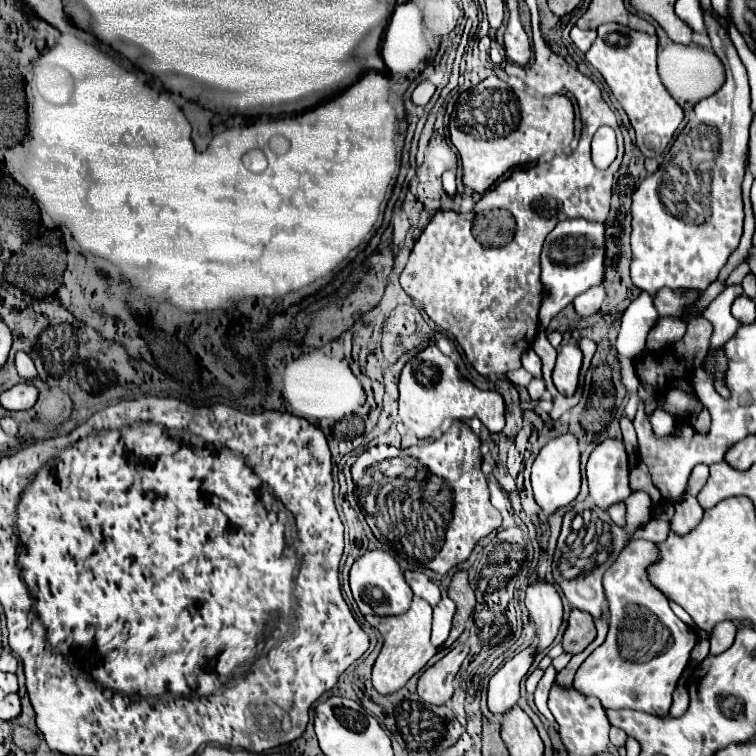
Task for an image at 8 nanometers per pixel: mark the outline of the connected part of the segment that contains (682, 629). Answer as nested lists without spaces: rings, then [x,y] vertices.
[[[632,540],[604,574],[610,604],[608,638],[582,662],[574,684],[582,694],[600,698],[606,710],[632,708],[666,716],[672,706],[672,692],[698,642],[696,632],[670,610],[668,600],[648,582],[644,568],[652,560],[656,560],[656,546],[648,540]]]

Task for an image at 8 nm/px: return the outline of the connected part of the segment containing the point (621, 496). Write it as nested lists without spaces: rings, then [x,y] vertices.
[[[608,438],[592,450],[586,464],[586,476],[590,498],[598,508],[608,510],[612,504],[618,504],[632,494],[628,472],[628,456],[620,440]]]

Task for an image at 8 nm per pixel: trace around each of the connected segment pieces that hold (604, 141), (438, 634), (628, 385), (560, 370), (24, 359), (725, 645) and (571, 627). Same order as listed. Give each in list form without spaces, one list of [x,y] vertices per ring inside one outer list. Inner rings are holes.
[[[602,126],[592,140],[592,162],[596,168],[608,168],[616,158],[616,134],[610,126]]]
[[[446,592],[442,594],[442,600],[436,604],[434,608],[434,624],[432,624],[432,644],[436,648],[440,648],[444,644],[444,640],[448,638],[450,626],[452,626],[452,616],[454,616],[454,602],[446,596]]]
[[[618,356],[618,362],[620,362],[620,382],[622,382],[622,386],[626,388],[628,395],[636,395],[640,381],[636,376],[636,372],[634,372],[634,364],[624,362],[620,356]]]
[[[564,344],[558,352],[556,368],[552,374],[554,384],[560,394],[574,396],[578,388],[580,368],[582,368],[582,350],[576,344]]]
[[[16,352],[16,370],[24,380],[34,380],[36,378],[36,368],[34,362],[26,352]]]
[[[720,622],[714,626],[712,630],[712,638],[710,638],[710,654],[722,654],[726,652],[736,636],[736,626],[734,622]]]
[[[574,610],[568,620],[568,628],[564,632],[562,648],[566,654],[580,654],[592,640],[596,638],[596,626],[590,614]]]

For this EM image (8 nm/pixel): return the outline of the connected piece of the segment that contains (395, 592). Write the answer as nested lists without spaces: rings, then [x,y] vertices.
[[[384,550],[366,552],[362,558],[354,562],[350,570],[350,588],[364,616],[400,616],[410,608],[410,586],[406,584],[398,562]]]

